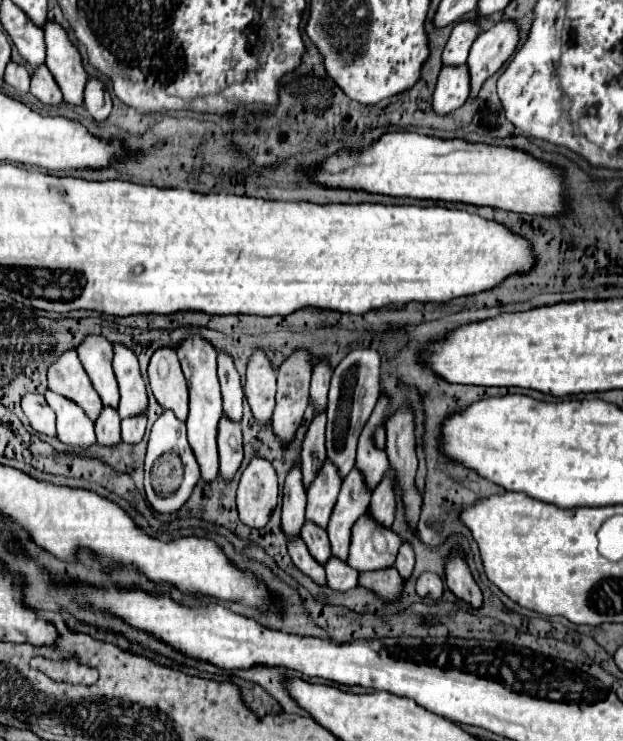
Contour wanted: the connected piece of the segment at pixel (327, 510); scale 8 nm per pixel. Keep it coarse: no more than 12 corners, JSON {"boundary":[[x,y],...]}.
{"boundary":[[324,463],[308,489],[306,521],[326,529],[340,477]]}

